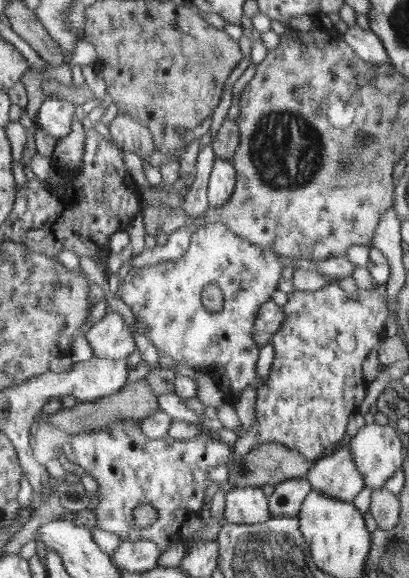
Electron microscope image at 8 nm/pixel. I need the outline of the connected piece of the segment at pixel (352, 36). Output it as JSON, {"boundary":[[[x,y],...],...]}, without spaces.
{"boundary":[[[351,26],[343,32],[343,38],[366,62],[384,64],[390,61],[383,40],[371,29]]]}

